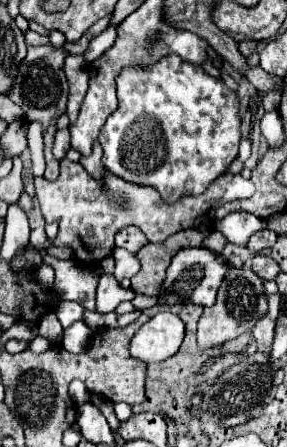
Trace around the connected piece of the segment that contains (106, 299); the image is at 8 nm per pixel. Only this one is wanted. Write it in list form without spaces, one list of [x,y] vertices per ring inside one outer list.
[[[100,275],[98,281],[98,313],[114,311],[122,301],[130,301],[134,291],[124,291],[112,275]]]

